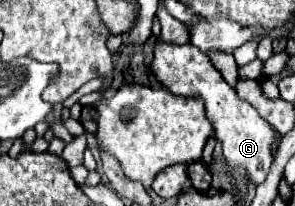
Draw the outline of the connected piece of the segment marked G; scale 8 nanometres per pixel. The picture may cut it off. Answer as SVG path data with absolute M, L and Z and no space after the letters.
M157 41L151 73L173 95L201 97L205 103L205 115L215 129L215 137L223 145L223 157L229 169L241 169L245 173L245 179L255 185L265 181L265 175L273 163L273 143L279 139L279 133L265 119L261 119L253 105L237 97L235 89L213 67L205 53L191 45L171 45Z

